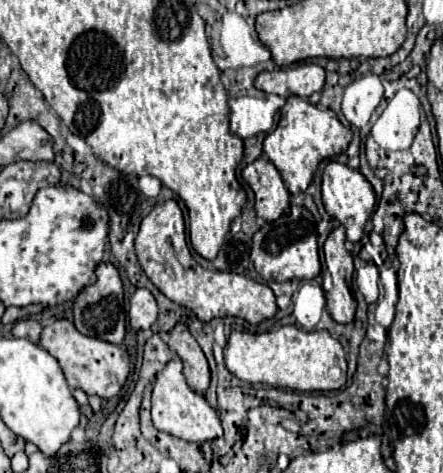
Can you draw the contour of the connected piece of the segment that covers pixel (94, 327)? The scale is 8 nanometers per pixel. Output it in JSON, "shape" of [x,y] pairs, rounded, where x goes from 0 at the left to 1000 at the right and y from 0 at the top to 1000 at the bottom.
{"shape":[[[226,554],[217,562],[217,596],[190,609],[167,638],[167,689],[194,706],[253,727],[275,727],[284,702],[284,660],[280,660],[280,609],[266,571],[248,554]]]}

